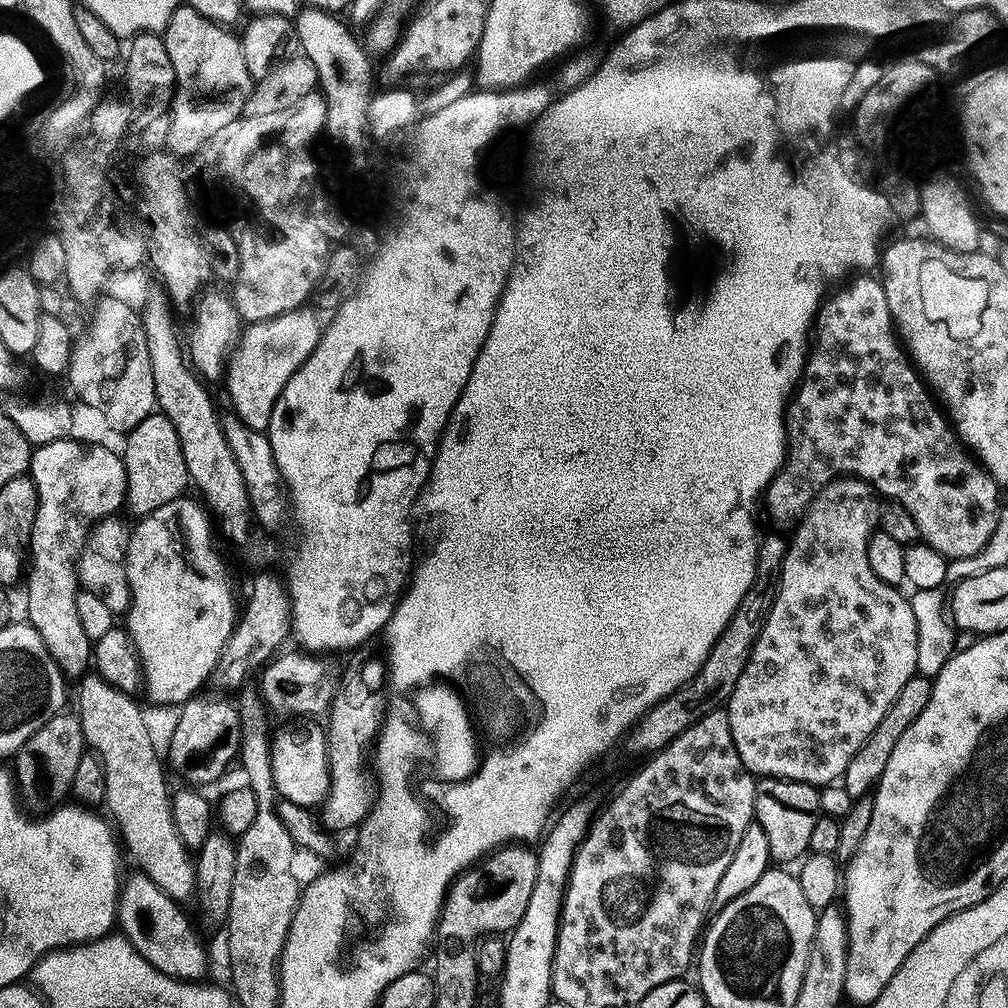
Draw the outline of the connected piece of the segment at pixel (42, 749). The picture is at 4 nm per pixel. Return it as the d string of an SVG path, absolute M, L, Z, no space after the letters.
M63 712L50 720L40 732L36 732L33 738L18 753L14 764L17 781L21 789L34 790L41 786L46 794L50 794L54 800L60 800L68 796L73 788L80 760L87 753L88 745L83 732L83 724L77 715Z

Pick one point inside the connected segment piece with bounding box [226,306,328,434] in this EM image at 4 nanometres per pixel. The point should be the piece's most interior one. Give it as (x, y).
(268, 354)

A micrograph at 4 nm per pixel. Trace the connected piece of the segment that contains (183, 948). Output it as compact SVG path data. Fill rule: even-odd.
M135 874L123 881L118 909L118 924L123 935L162 974L181 982L200 982L210 972L209 949L192 929L185 910L173 901L158 885L143 874Z

